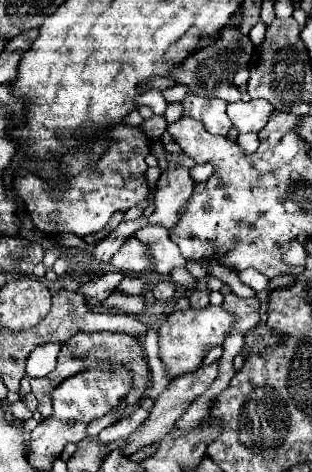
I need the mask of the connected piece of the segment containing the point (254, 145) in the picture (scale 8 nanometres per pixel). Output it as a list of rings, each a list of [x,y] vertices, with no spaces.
[[[240,134],[238,136],[238,146],[242,148],[244,154],[254,154],[260,146],[260,140],[258,140],[258,134]]]

